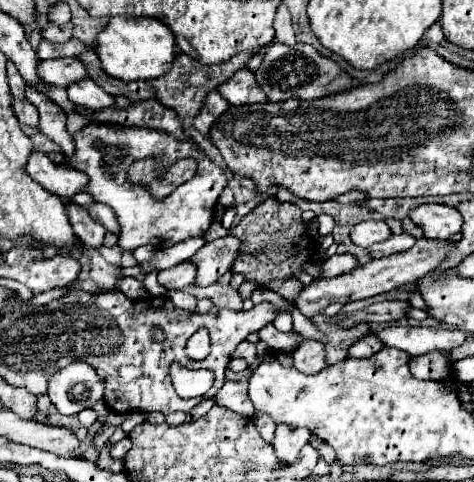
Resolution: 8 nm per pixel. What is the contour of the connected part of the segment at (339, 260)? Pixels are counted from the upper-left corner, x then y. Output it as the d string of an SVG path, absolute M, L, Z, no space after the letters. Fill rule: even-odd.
M348 253L332 255L322 263L320 277L334 277L334 275L340 275L340 273L348 273L354 267L358 267L358 261L352 255L348 255Z

